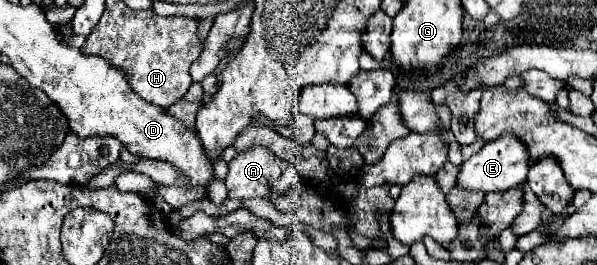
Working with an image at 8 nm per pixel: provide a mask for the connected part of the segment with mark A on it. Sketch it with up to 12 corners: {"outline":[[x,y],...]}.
{"outline":[[261,144],[229,162],[231,200],[285,194],[299,184],[293,166]]}

